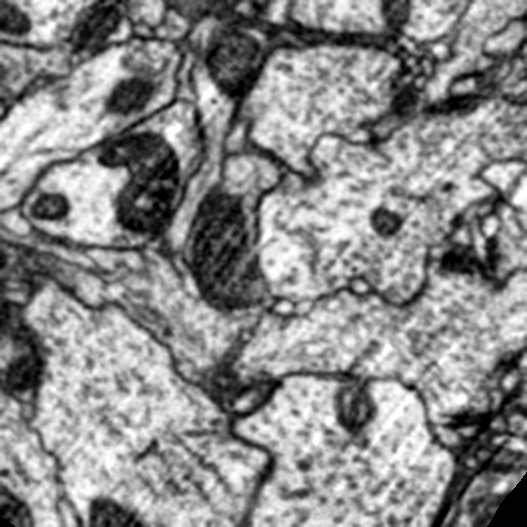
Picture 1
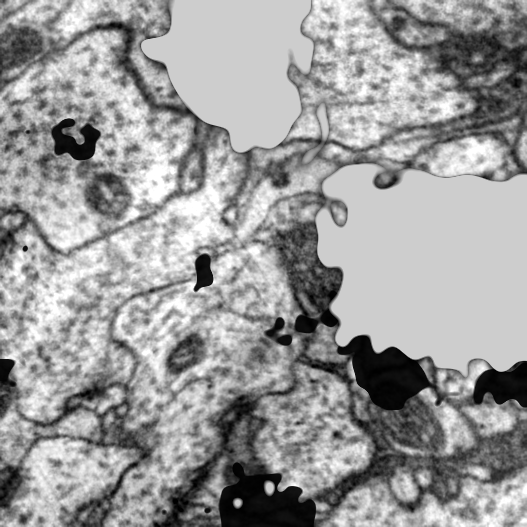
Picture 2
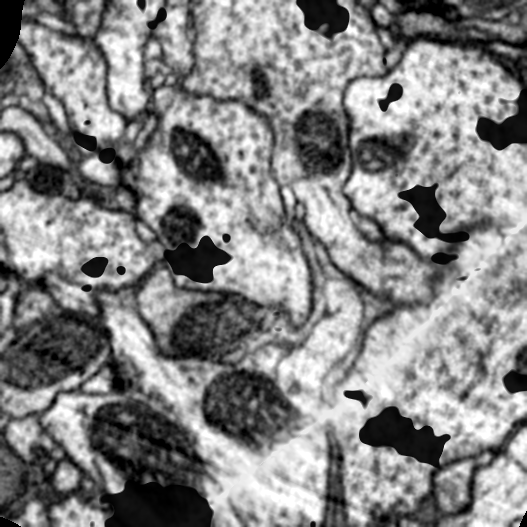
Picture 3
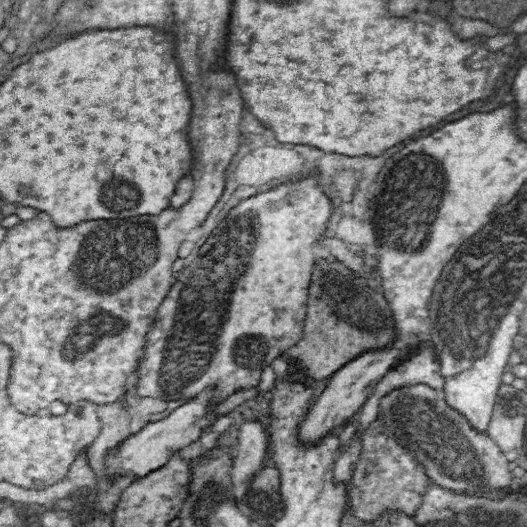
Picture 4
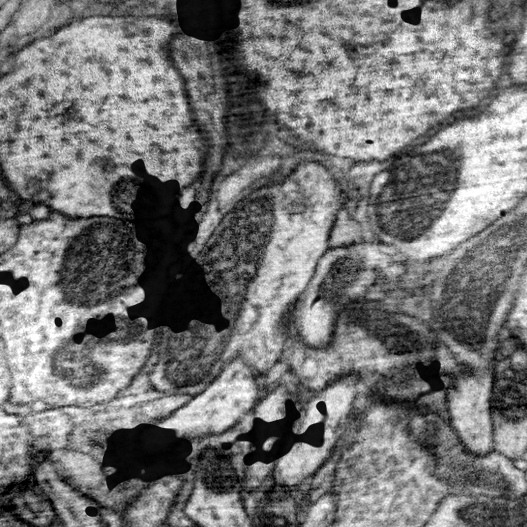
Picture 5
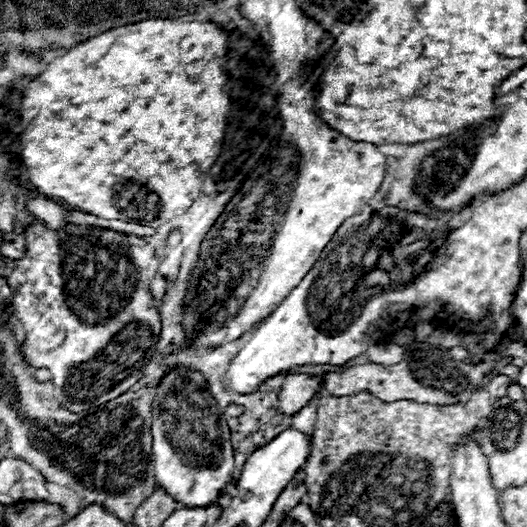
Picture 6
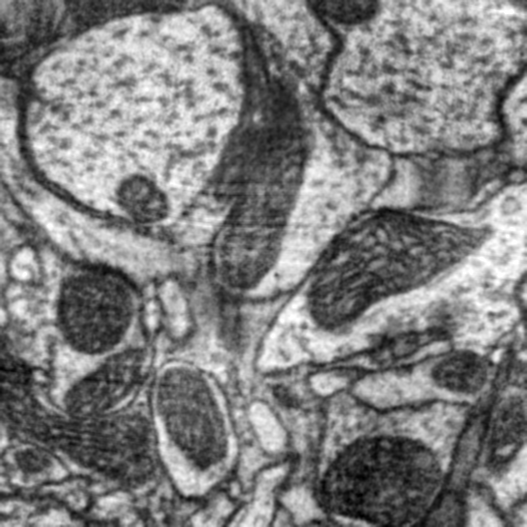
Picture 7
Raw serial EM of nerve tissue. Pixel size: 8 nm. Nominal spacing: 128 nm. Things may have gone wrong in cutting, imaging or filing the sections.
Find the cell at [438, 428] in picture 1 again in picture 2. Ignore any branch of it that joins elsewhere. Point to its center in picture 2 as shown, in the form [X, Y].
[10, 223]

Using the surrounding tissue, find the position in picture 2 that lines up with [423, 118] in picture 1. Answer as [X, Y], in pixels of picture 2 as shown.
[208, 466]

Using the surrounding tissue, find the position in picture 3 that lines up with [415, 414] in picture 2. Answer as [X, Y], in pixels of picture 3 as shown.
[65, 358]

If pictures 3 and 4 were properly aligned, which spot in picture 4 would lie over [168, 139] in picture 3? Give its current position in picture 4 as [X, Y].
[175, 394]

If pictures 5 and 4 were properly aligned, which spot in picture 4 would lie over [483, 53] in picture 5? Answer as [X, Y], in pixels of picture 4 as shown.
[494, 54]

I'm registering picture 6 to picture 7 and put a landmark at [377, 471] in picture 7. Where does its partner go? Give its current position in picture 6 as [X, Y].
[374, 472]

